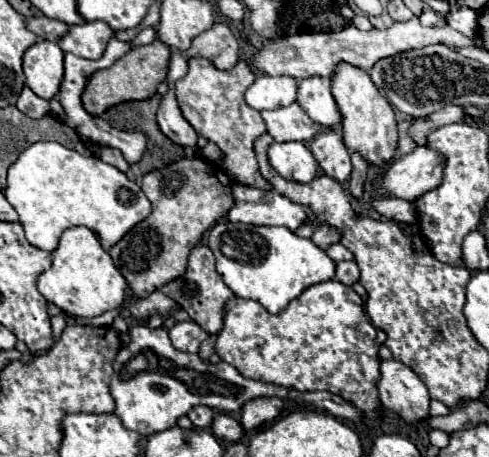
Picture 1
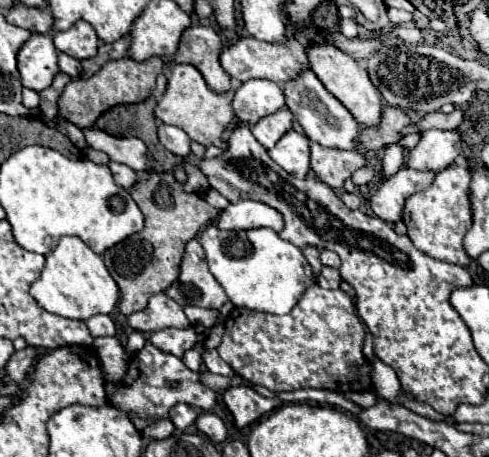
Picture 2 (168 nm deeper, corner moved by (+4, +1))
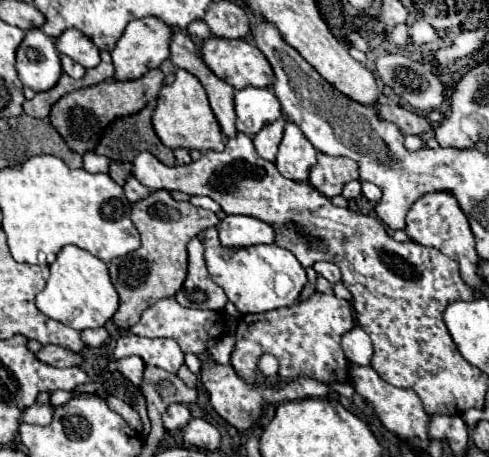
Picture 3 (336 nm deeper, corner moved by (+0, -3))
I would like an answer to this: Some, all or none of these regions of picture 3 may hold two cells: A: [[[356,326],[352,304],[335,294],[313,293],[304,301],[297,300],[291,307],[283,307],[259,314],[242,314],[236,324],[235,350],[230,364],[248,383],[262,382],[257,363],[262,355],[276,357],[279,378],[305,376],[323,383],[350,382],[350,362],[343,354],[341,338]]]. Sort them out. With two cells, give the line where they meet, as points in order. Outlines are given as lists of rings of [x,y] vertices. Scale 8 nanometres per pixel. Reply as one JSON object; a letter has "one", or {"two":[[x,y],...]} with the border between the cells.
{"A":"one"}

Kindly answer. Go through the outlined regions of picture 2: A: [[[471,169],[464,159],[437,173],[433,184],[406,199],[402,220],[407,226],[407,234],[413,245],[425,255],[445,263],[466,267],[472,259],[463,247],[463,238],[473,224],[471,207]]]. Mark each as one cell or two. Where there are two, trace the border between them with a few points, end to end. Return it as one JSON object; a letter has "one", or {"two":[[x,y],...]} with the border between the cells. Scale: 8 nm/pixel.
{"A":"one"}

